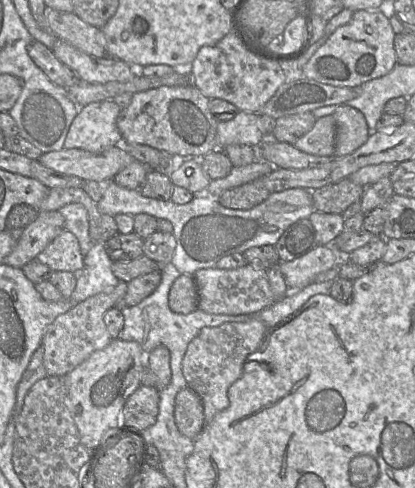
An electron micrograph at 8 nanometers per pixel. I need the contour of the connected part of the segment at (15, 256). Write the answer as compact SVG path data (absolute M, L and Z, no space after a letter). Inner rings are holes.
M40 211L37 219L19 233L15 248L3 264L22 269L63 231L65 219L60 211Z

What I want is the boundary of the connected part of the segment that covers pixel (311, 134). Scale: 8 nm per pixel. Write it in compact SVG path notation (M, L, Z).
M333 115L318 118L313 128L299 138L294 146L302 152L317 156L334 156L336 121Z

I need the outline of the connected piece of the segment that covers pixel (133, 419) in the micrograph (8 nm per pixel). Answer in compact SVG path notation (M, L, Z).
M140 386L127 400L122 424L143 433L153 426L159 414L160 393L156 387Z

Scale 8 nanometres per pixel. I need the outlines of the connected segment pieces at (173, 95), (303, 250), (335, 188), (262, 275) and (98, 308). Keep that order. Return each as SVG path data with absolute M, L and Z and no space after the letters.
M193 84L161 86L134 93L130 105L122 109L117 119L123 143L147 145L182 158L201 159L217 149L218 120L210 111L209 101Z
M300 219L290 225L274 245L280 261L299 258L319 245L317 233L310 219Z
M348 178L312 190L315 211L342 214L351 204L359 202L364 187Z
M246 264L237 269L205 268L197 270L194 279L198 291L198 309L209 314L249 315L271 306L276 300L266 270Z
M119 281L109 293L99 293L76 304L65 313L60 314L47 328L43 339L43 363L48 377L66 376L93 352L105 348L113 339L104 322L107 310L119 304L128 289L126 282Z

